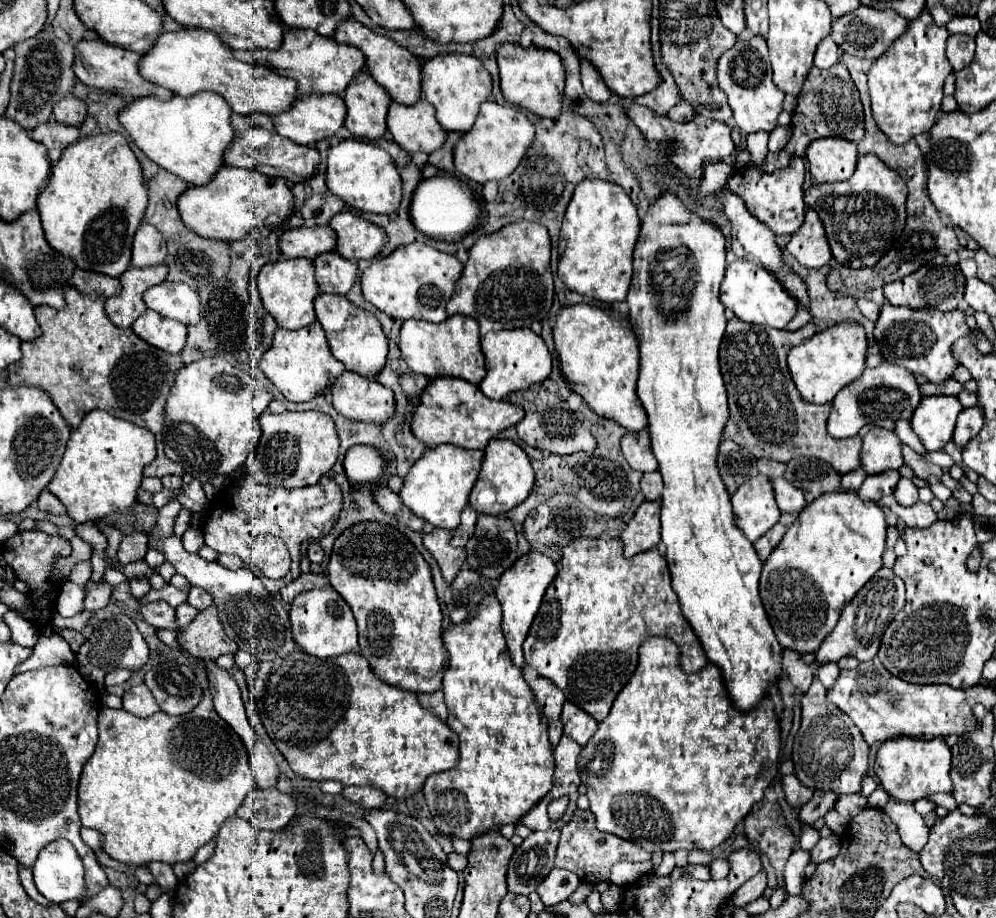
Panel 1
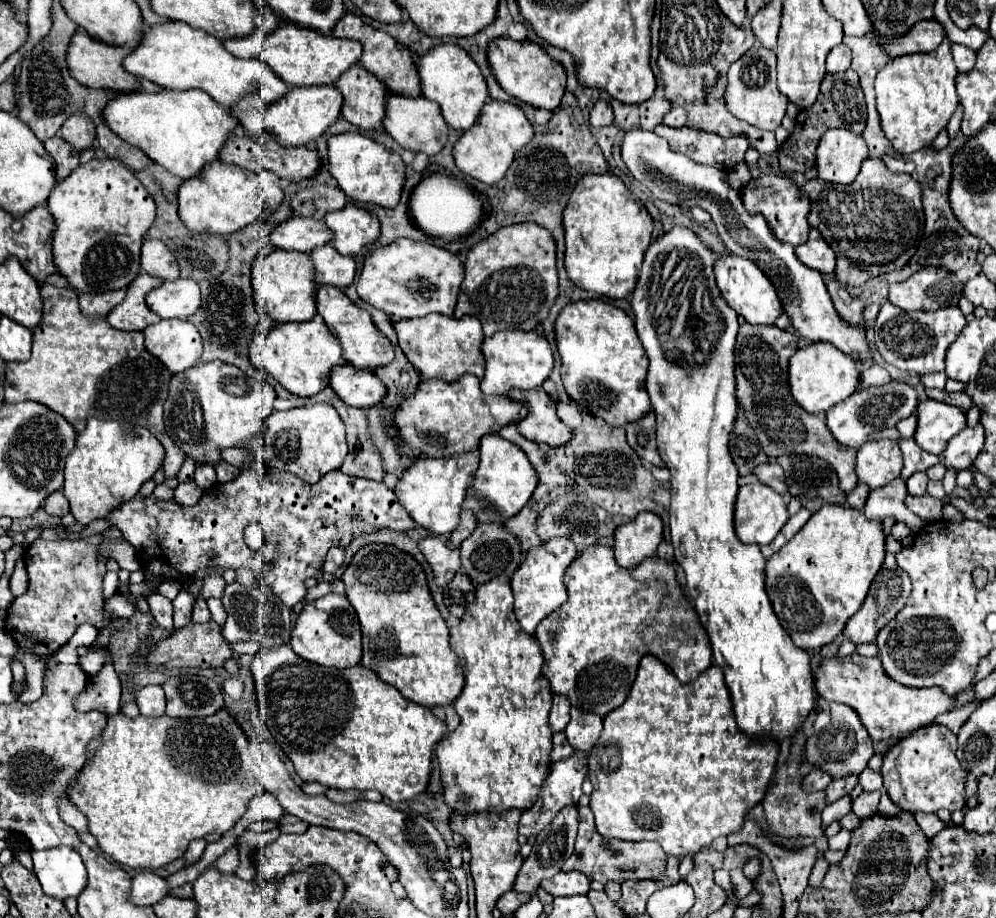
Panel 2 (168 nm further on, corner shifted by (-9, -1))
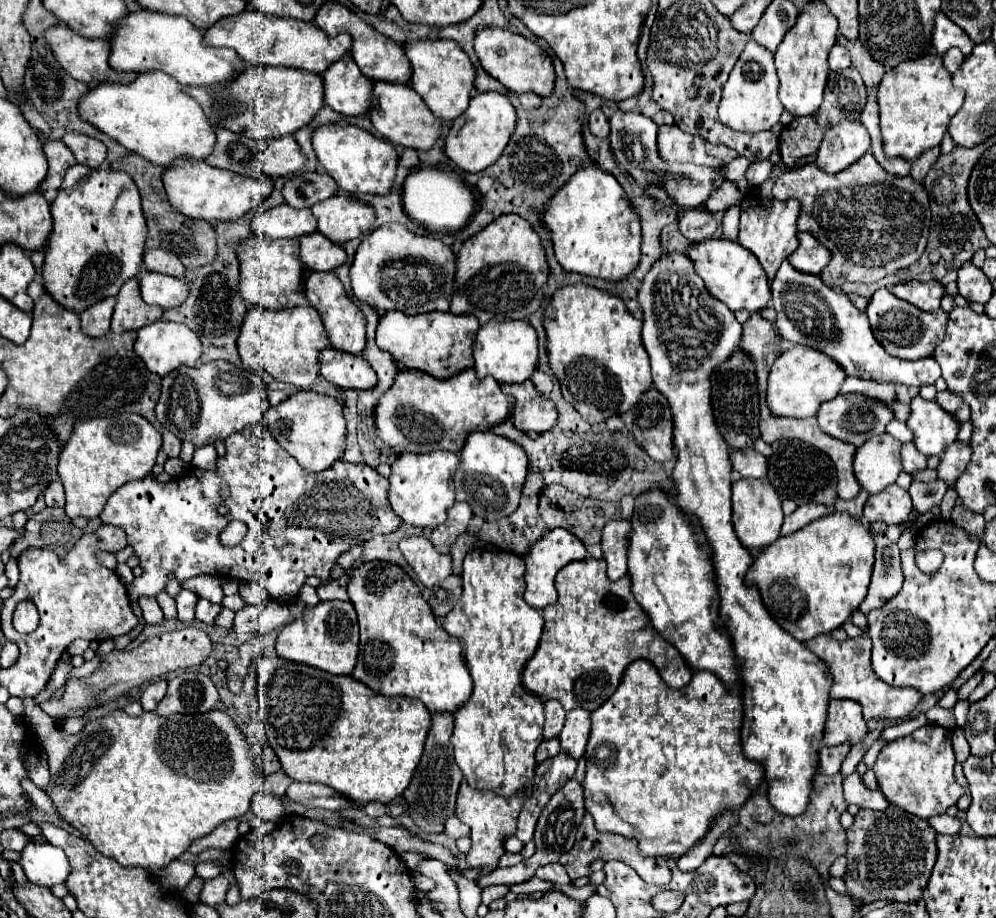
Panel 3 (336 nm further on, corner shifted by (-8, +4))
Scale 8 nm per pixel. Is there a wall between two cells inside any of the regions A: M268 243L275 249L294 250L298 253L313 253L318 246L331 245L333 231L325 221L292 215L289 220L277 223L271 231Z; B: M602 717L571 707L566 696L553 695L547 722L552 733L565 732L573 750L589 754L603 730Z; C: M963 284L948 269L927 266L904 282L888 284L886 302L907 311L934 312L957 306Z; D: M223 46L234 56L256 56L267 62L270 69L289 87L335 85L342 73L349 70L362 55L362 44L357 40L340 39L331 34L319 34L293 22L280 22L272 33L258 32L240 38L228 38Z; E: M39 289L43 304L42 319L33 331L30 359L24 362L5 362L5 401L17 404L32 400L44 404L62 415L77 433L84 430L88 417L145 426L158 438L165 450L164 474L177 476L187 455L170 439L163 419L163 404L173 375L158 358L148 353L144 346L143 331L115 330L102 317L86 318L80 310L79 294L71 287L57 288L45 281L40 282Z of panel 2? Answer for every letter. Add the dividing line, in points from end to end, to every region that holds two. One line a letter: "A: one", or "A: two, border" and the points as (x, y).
A: one
B: two, border (571, 707), (569, 710), (569, 721), (563, 731)
C: one
D: one
E: one

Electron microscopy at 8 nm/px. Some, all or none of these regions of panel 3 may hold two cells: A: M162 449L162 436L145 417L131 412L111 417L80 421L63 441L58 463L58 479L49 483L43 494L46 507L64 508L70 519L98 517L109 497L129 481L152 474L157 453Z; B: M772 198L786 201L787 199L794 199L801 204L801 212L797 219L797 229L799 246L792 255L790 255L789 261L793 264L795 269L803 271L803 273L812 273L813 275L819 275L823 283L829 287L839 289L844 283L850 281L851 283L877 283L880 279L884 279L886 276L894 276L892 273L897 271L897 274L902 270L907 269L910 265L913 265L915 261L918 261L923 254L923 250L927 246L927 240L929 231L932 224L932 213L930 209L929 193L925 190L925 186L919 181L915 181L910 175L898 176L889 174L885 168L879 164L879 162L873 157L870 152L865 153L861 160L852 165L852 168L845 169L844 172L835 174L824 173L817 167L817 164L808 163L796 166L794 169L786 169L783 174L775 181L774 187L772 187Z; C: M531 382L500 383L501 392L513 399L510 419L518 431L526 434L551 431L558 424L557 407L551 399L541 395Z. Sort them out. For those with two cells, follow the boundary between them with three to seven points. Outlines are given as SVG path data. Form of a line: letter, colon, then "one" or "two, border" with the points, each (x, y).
A: two, border (59, 477), (63, 485), (64, 507)
B: two, border (798, 232), (810, 232), (830, 253), (829, 262), (819, 274)
C: one

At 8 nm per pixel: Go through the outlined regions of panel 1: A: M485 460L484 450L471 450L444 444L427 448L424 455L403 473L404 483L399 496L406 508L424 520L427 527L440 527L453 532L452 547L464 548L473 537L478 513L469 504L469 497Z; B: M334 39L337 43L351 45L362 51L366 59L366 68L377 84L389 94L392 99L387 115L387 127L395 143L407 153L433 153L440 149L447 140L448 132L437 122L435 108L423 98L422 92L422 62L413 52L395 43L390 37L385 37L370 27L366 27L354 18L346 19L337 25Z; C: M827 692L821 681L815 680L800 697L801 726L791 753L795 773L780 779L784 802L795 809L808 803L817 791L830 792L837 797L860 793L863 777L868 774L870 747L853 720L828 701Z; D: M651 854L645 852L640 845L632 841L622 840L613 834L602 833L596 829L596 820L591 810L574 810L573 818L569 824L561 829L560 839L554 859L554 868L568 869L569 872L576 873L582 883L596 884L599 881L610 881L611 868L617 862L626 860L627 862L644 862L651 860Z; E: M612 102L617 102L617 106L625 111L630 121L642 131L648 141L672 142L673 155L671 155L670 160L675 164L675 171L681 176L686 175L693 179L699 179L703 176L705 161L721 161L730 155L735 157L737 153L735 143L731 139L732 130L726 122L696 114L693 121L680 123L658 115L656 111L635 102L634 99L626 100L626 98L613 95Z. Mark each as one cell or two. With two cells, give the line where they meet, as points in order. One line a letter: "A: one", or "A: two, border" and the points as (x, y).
A: two, border (469, 506), (460, 513), (459, 524), (452, 531)
B: two, border (422, 98), (409, 105), (392, 102)
C: two, border (795, 774), (796, 778), (813, 792)
D: one
E: one

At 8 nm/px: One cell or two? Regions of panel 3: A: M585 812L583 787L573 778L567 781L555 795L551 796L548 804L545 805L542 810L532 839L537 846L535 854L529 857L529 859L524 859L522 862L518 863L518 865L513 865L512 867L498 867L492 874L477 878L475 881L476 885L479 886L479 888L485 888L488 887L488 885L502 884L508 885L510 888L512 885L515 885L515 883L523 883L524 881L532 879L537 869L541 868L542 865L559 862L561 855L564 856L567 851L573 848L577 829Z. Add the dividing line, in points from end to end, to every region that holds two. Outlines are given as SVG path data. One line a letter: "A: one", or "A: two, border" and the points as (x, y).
A: one

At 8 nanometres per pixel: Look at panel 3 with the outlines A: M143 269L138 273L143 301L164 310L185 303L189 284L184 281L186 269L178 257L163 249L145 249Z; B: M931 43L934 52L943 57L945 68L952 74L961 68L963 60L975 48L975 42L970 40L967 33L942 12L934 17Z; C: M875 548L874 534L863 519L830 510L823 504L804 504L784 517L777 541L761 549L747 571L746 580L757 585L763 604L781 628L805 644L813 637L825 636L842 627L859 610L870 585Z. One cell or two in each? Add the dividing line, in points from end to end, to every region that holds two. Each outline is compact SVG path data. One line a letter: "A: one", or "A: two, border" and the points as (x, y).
A: two, border (143, 269), (163, 273), (183, 279)
B: two, border (966, 55), (958, 47), (951, 46), (942, 56)
C: two, border (831, 511), (790, 534), (780, 536)

